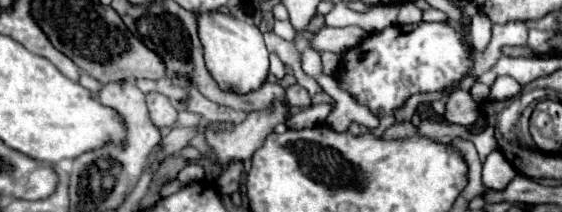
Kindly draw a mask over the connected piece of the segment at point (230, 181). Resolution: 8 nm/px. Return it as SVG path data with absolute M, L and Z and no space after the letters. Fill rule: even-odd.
M234 161L228 165L228 169L220 175L220 179L216 181L216 189L224 195L232 195L238 191L240 185L240 175L242 175L242 163Z

